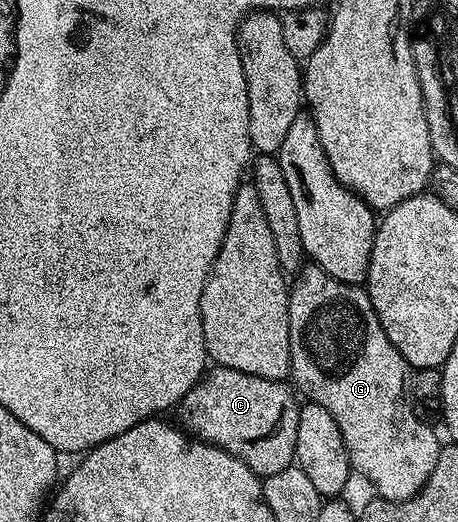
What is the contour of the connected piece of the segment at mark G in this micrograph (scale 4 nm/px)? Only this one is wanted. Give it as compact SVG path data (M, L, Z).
M313 263L307 264L294 278L296 278L295 281L292 281L288 289L290 295L290 302L288 303L288 343L290 344L289 380L292 382L293 388L299 394L302 392L309 404L324 407L324 411L328 411L328 415L332 415L332 419L336 419L336 427L340 427L340 435L344 439L344 447L350 460L351 470L357 476L359 473L360 476L367 477L374 484L374 489L378 492L375 494L381 500L407 501L410 497L416 496L424 487L424 483L428 479L432 467L436 467L436 459L440 450L440 440L438 441L437 435L426 426L429 424L423 418L416 416L408 400L406 382L412 372L411 366L406 364L406 361L400 355L400 351L396 351L396 347L388 339L388 335L384 331L384 327L372 307L370 296L366 294L366 290L362 285L344 283L340 279L328 275L321 267Z

